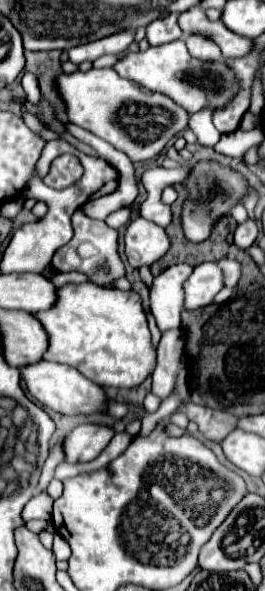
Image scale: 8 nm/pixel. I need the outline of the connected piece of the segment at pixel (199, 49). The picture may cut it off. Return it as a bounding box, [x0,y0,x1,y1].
[186,34,222,60]

